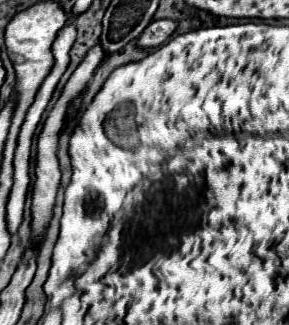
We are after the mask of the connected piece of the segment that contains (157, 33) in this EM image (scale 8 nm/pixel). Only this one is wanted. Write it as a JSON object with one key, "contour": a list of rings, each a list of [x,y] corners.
{"contour":[[[162,19],[162,21],[152,21],[138,37],[136,47],[138,49],[152,49],[152,47],[160,47],[168,41],[168,37],[172,35],[172,31],[176,29],[176,21],[170,19]]]}

